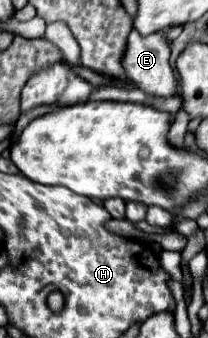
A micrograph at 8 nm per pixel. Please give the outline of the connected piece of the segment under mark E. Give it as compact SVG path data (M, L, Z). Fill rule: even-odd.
M132 28L132 32L128 34L128 44L122 56L122 68L126 72L126 76L136 82L136 86L148 94L156 94L156 96L174 96L178 94L178 82L174 78L174 72L170 68L170 46L164 38L164 32L160 34L136 34L136 30Z

